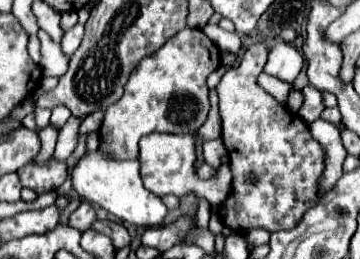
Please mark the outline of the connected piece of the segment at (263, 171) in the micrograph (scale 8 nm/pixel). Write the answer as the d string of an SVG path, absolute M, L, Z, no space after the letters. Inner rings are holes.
M266 43L252 45L238 69L232 67L216 87L220 99L222 141L232 169L232 193L218 207L218 215L226 227L238 233L258 227L268 233L292 229L308 209L320 203L318 191L324 169L322 145L310 135L310 129L300 115L286 109L256 85L256 77L262 73L266 57ZM248 175L256 175L258 181L252 185Z

